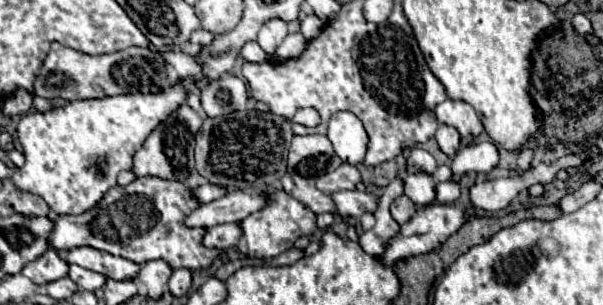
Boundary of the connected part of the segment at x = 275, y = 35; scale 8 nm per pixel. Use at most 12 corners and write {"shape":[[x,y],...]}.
{"shape":[[272,18],[258,32],[258,44],[274,54],[286,36],[286,22]]}

